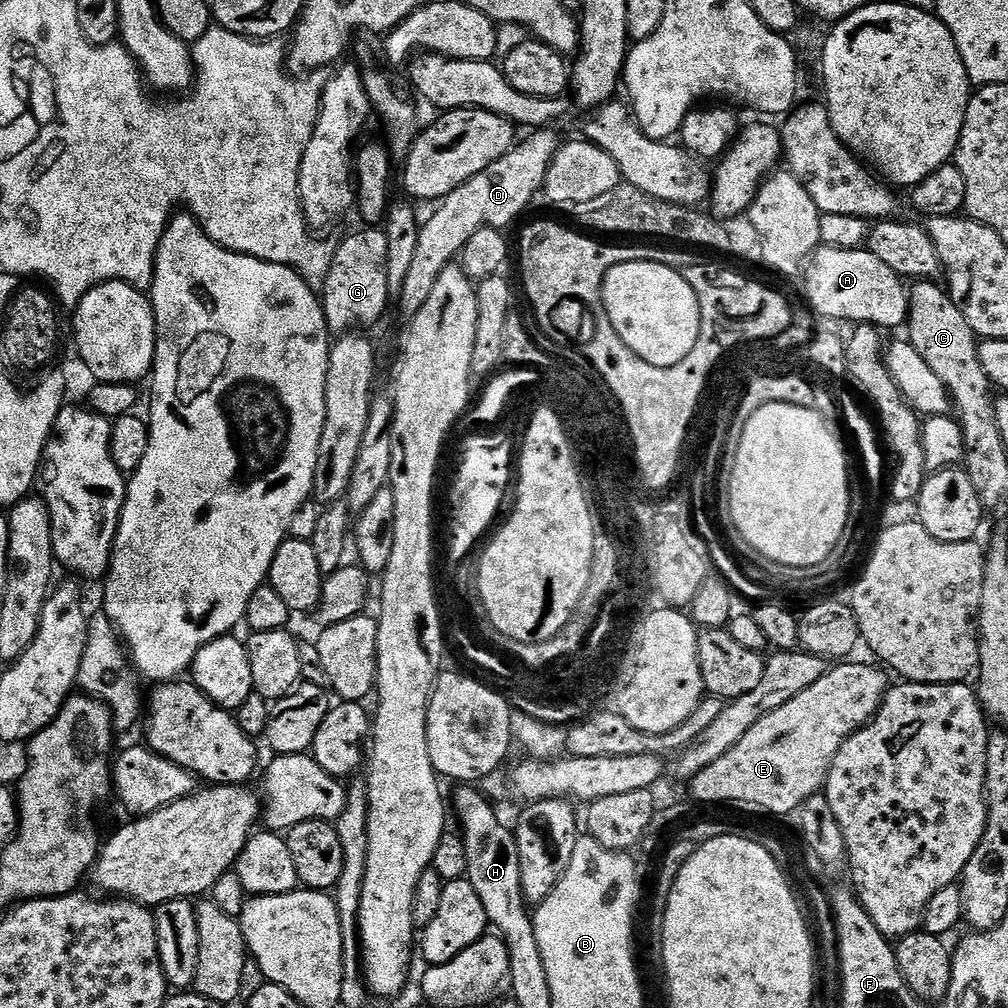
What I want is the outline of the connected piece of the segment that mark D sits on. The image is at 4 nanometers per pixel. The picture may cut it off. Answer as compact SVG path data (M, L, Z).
M536 130L529 136L532 137L525 144L517 143L512 151L507 152L501 160L486 166L486 170L482 170L482 174L474 174L474 178L462 182L462 186L450 190L450 194L446 194L444 199L433 207L436 209L433 210L432 217L421 223L418 247L415 250L410 270L406 273L406 282L402 282L402 290L398 294L400 308L405 312L405 317L415 316L418 310L422 310L422 306L426 306L426 298L430 298L430 290L434 290L434 282L438 282L438 274L442 274L442 270L455 261L452 260L455 256L457 259L463 253L466 242L470 242L470 238L474 238L474 234L478 234L478 230L483 228L507 229L507 224L514 223L531 206L532 199L536 195L538 197L541 195L544 179L552 165L552 158L560 149L562 140L561 137L556 137L552 130Z

